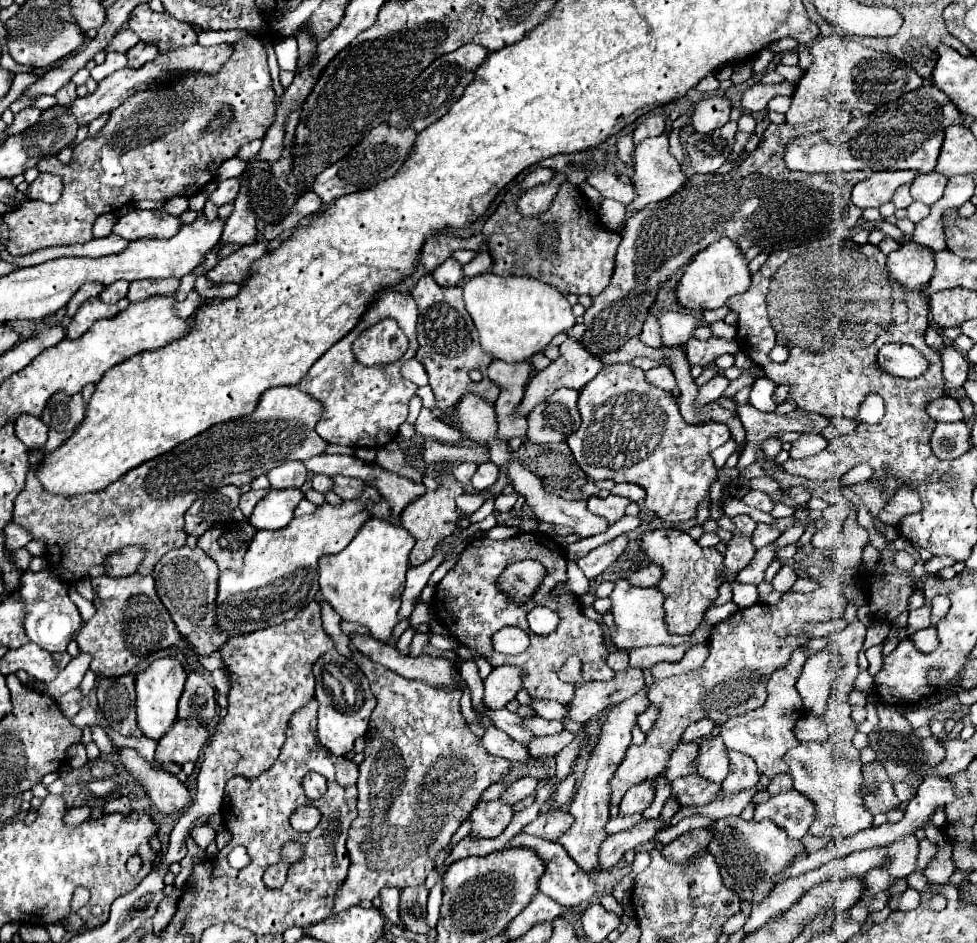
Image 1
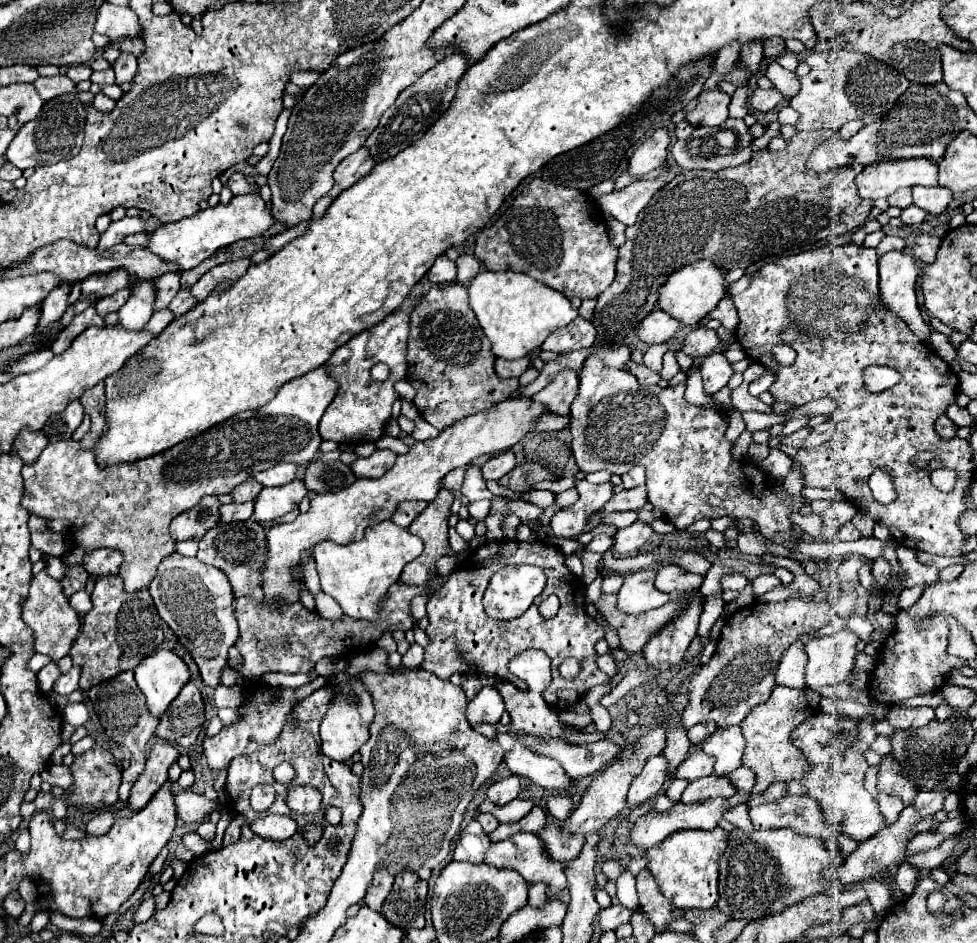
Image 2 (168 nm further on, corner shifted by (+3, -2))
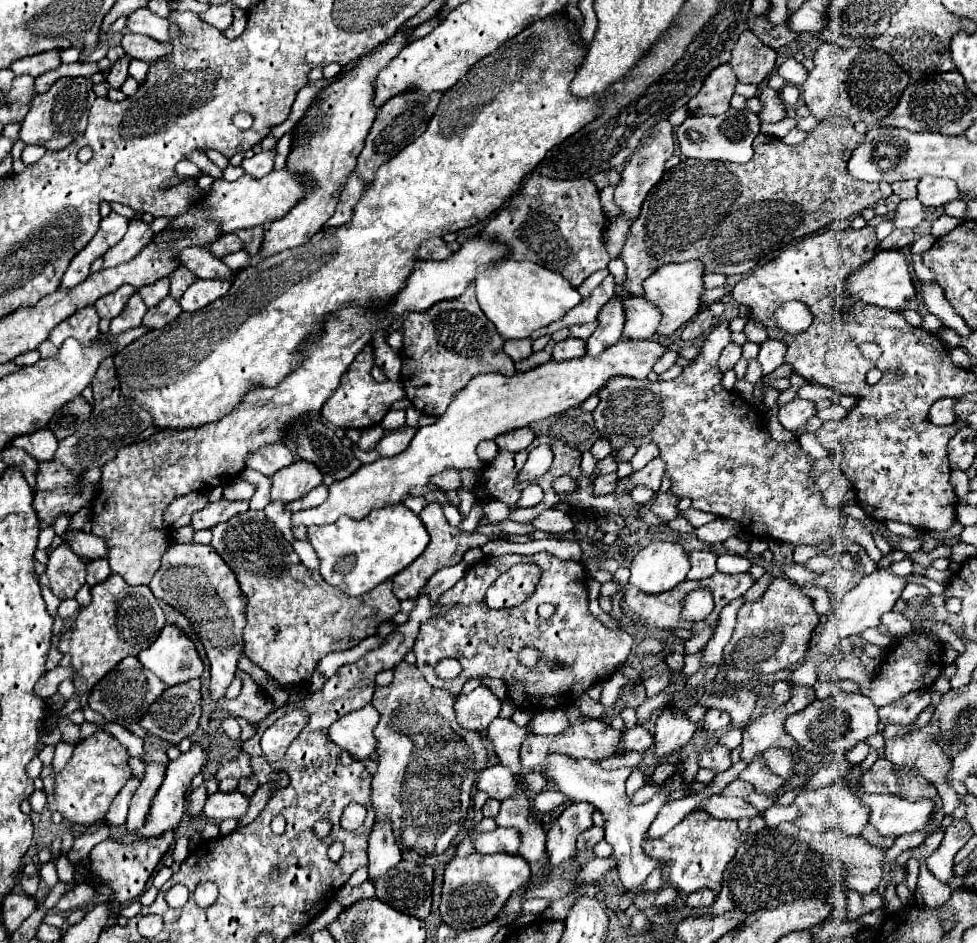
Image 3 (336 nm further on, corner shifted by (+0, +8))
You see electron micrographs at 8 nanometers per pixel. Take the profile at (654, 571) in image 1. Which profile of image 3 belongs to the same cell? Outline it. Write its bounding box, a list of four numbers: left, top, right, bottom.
[688,552,716,580]

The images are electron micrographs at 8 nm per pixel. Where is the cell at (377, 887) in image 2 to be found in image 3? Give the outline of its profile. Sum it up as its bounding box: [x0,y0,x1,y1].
[368,820,402,882]

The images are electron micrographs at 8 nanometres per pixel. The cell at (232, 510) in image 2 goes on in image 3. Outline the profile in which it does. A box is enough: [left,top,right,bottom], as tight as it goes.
[194,500,248,530]

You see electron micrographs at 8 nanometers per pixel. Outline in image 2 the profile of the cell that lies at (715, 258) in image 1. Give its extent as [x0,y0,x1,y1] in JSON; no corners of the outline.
[659,260,727,324]

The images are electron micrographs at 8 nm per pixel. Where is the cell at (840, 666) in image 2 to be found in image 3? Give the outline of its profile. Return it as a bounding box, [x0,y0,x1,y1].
[816,568,906,654]

